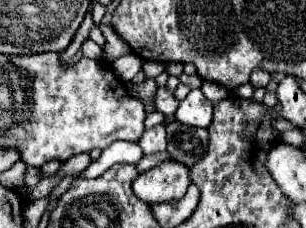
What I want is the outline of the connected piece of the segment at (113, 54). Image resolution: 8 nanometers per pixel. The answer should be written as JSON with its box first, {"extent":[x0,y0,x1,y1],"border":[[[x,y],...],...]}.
{"extent":[100,24,132,64],"border":[[[100,24],[100,30],[102,30],[104,38],[106,38],[106,44],[104,44],[104,62],[112,64],[122,54],[132,54],[130,46],[114,32],[114,28],[110,24]]]}

